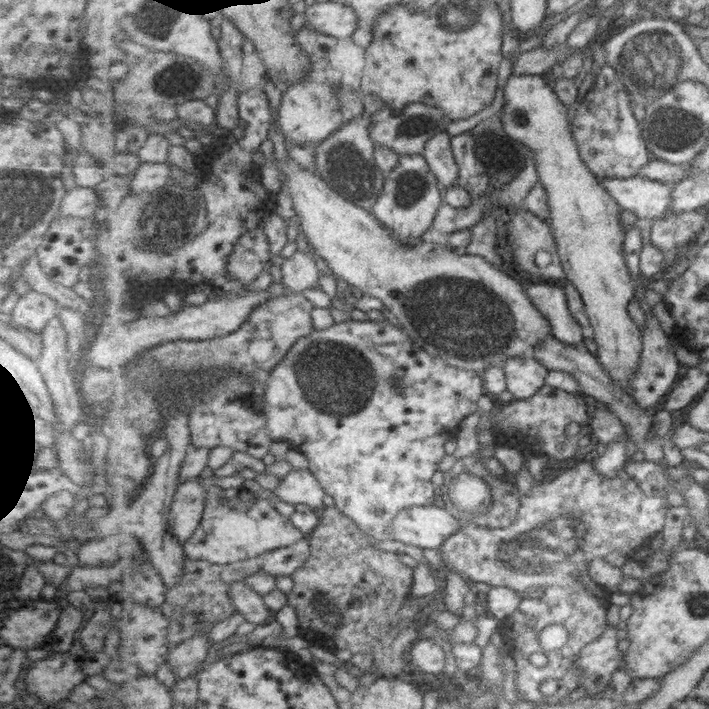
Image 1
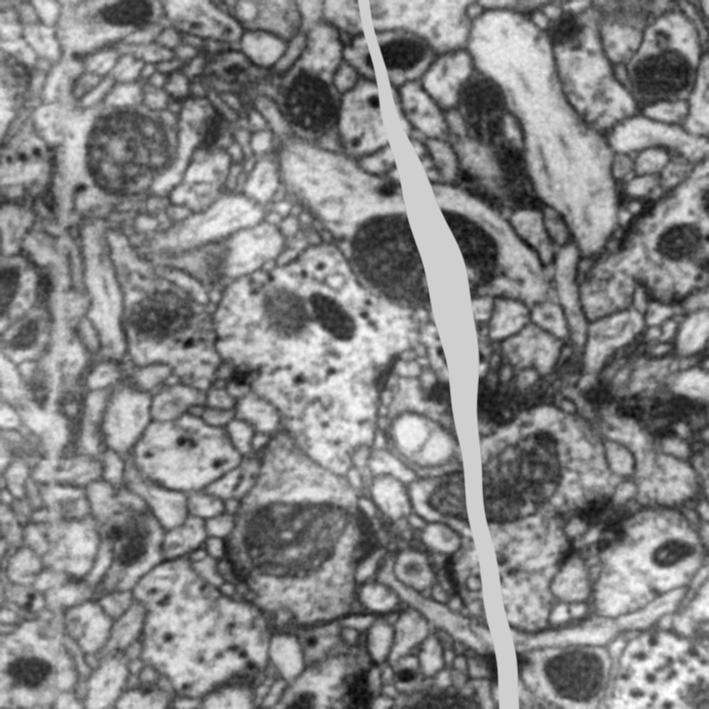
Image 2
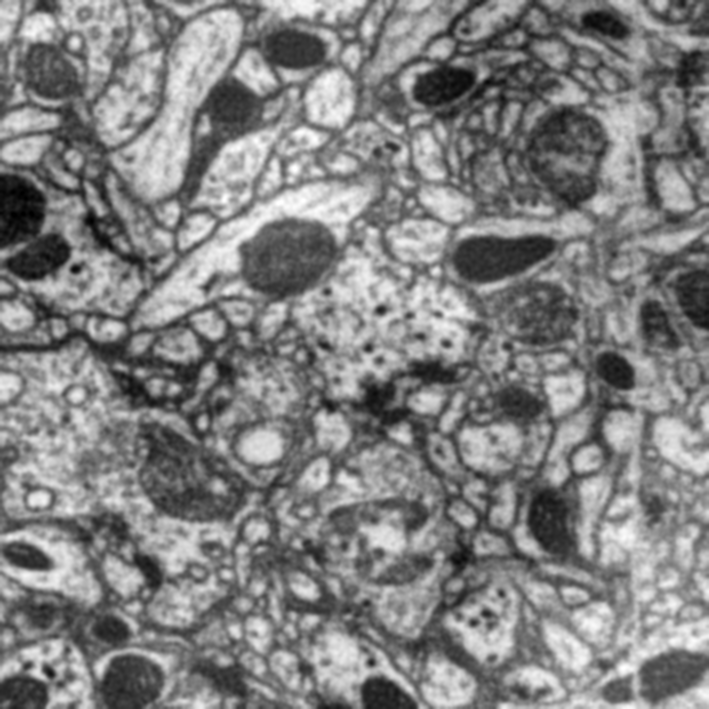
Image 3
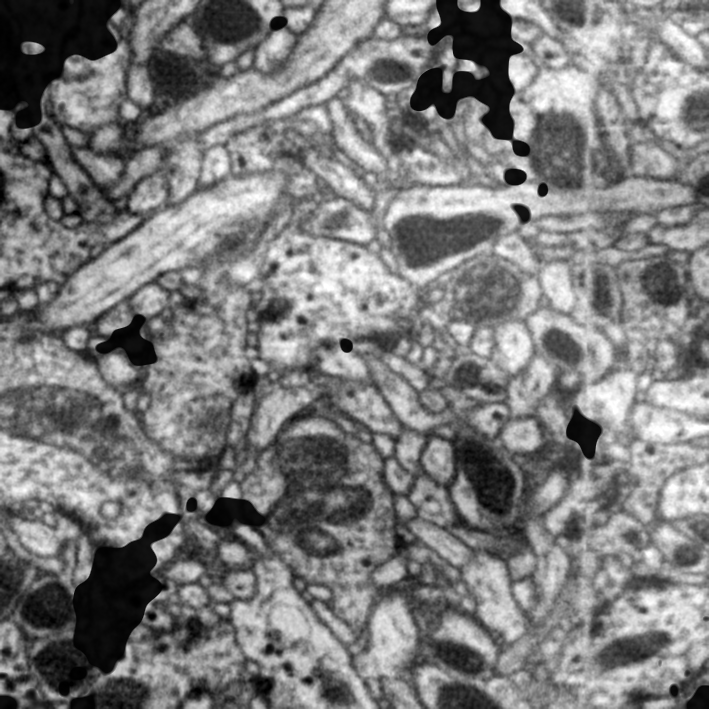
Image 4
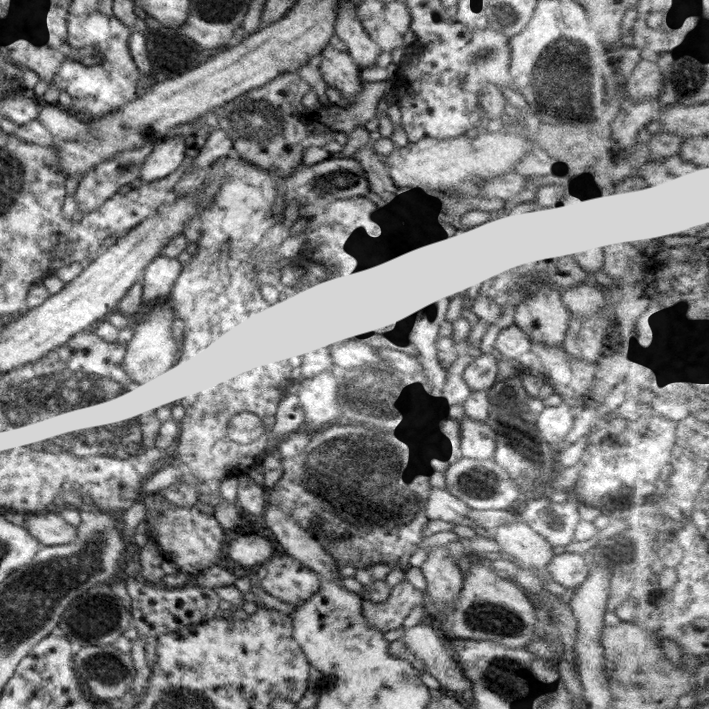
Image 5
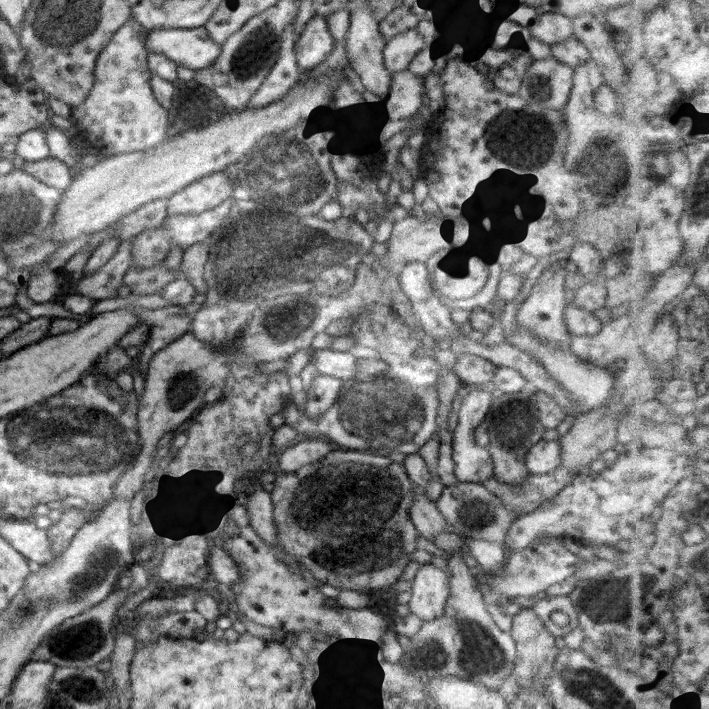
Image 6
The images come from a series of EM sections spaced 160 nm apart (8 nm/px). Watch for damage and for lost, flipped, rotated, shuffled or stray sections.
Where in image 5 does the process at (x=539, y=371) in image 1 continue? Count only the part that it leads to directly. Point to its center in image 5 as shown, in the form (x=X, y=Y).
(x=159, y=275)

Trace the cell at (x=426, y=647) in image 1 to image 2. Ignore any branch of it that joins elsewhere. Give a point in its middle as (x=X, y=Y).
(x=378, y=597)

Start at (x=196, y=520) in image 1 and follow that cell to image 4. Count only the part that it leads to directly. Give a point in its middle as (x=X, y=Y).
(x=512, y=348)

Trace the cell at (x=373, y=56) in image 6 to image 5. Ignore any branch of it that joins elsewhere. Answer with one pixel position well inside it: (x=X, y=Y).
(x=361, y=50)

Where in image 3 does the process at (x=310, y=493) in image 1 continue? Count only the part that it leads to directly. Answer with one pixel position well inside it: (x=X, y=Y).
(x=427, y=401)

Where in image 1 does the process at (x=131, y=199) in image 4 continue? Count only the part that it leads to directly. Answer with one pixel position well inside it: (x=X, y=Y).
(x=551, y=299)

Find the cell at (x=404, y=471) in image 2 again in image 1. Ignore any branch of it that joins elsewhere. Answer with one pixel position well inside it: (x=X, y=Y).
(x=429, y=527)

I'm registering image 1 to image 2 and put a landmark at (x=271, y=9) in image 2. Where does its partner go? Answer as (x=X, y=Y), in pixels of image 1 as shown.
(x=310, y=77)

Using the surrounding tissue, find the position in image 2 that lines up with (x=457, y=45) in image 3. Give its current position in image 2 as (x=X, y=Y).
(x=246, y=46)

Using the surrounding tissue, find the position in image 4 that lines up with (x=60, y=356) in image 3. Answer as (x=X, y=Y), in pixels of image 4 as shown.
(x=11, y=331)

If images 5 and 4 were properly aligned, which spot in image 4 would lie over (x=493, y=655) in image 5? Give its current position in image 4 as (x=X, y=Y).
(x=435, y=680)

